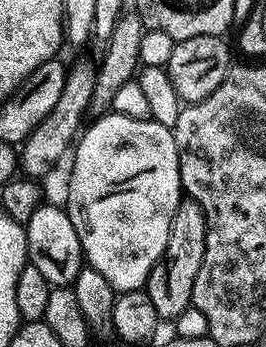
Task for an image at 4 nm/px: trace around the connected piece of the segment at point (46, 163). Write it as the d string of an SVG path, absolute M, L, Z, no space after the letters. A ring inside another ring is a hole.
M84 58L76 61L67 69L64 82L64 89L60 92L59 103L52 108L52 111L45 117L44 121L33 130L33 132L23 142L20 150L20 168L27 176L35 180L44 178L54 166L54 164L73 145L75 138L79 135L84 121L83 116L89 111L92 92L95 90L95 76L97 67L92 61Z

